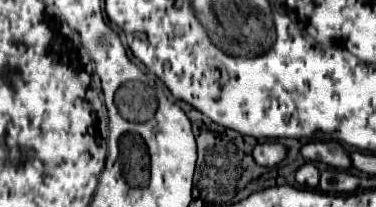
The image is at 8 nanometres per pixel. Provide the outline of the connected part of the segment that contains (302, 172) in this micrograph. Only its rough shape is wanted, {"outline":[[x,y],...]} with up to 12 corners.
{"outline":[[311,162],[297,170],[295,178],[305,188],[319,186],[319,168]]}

